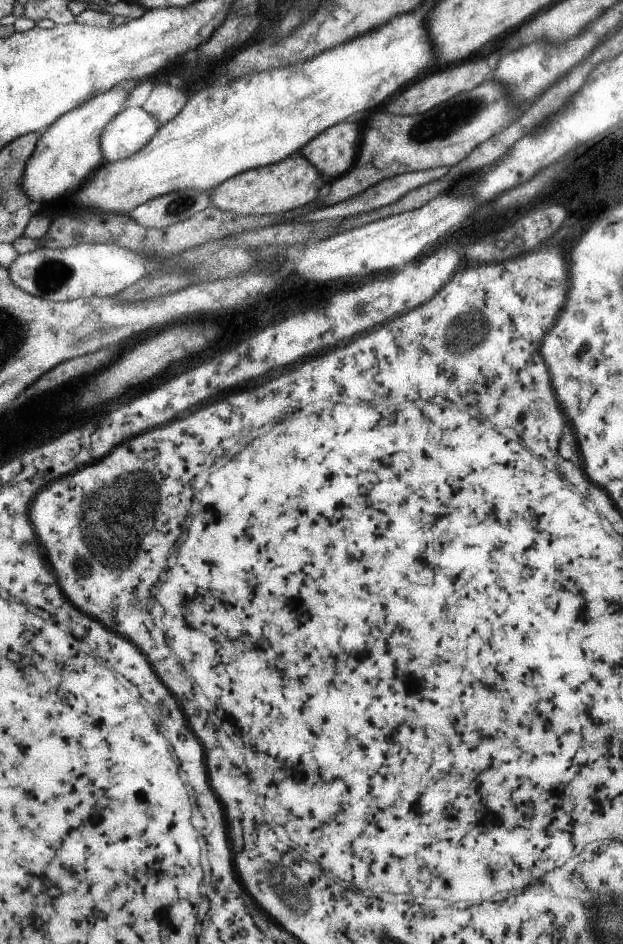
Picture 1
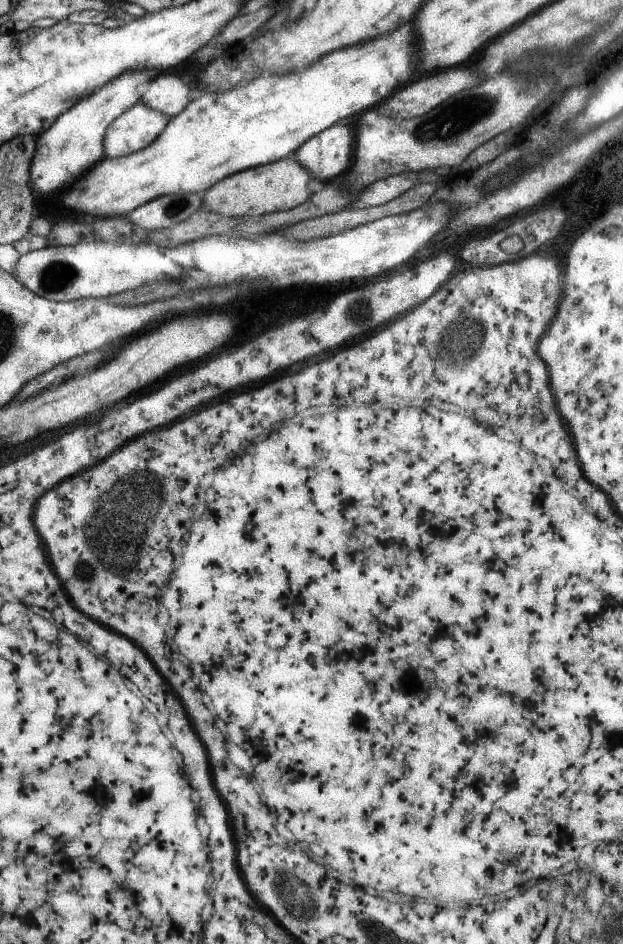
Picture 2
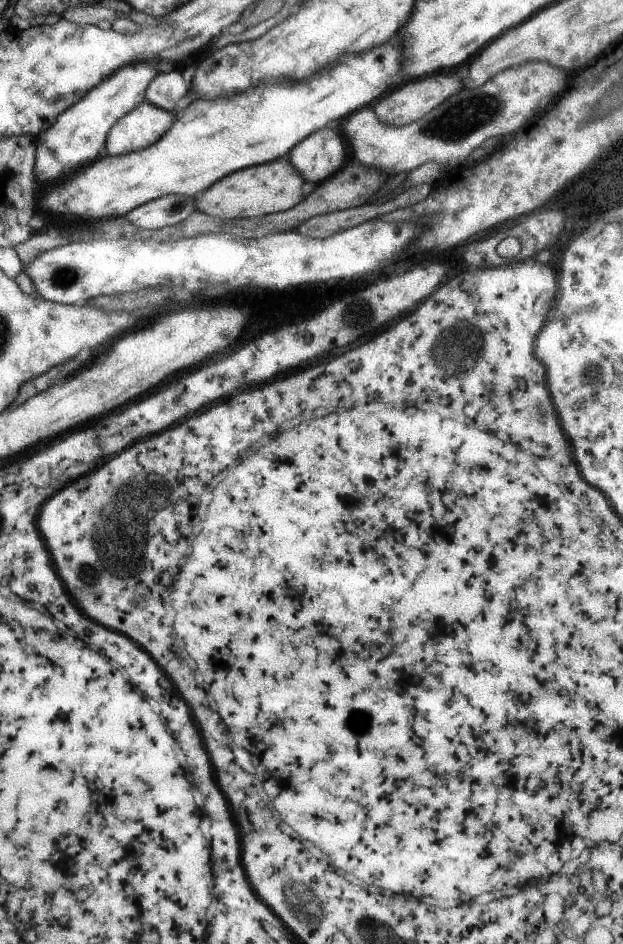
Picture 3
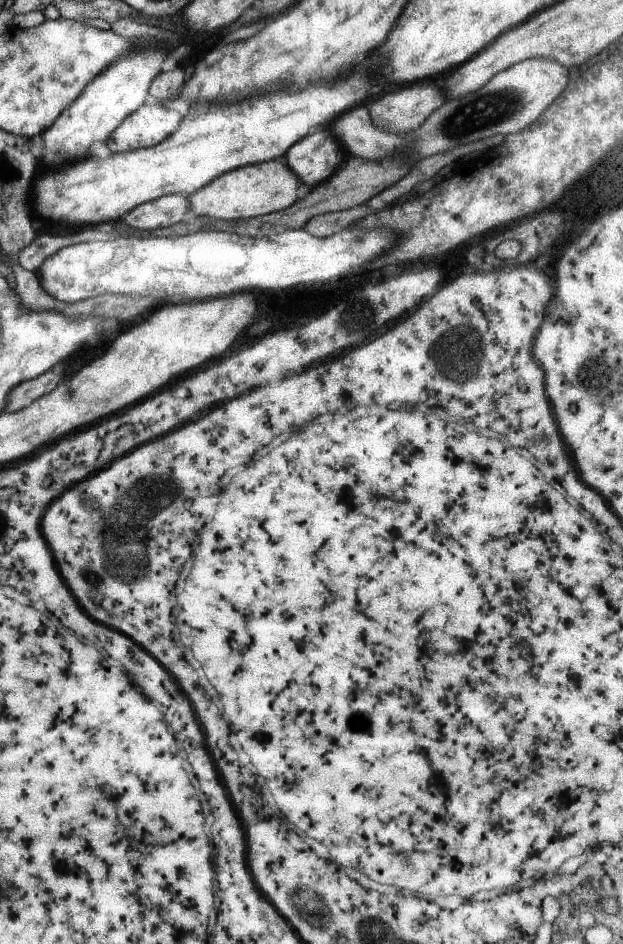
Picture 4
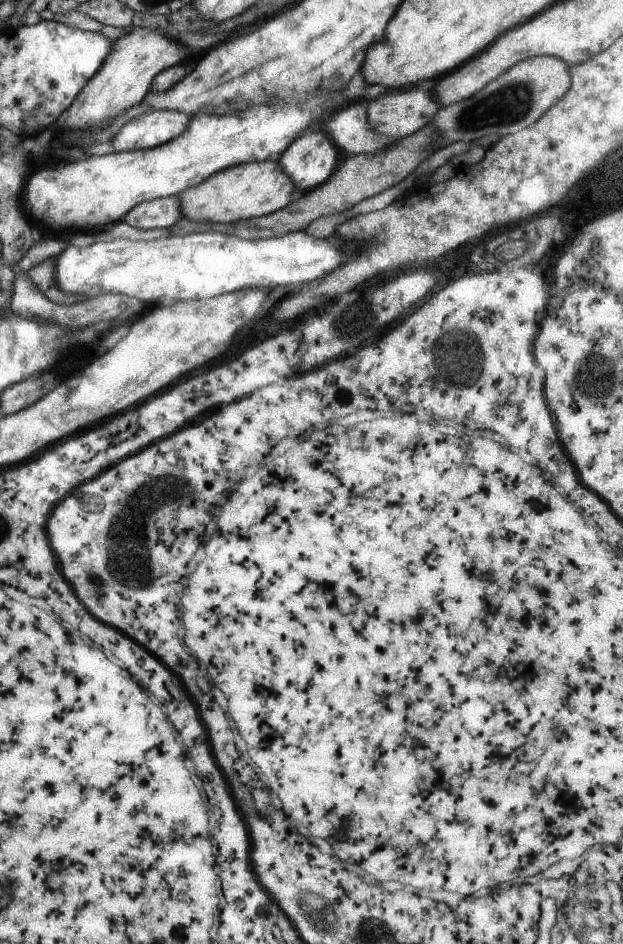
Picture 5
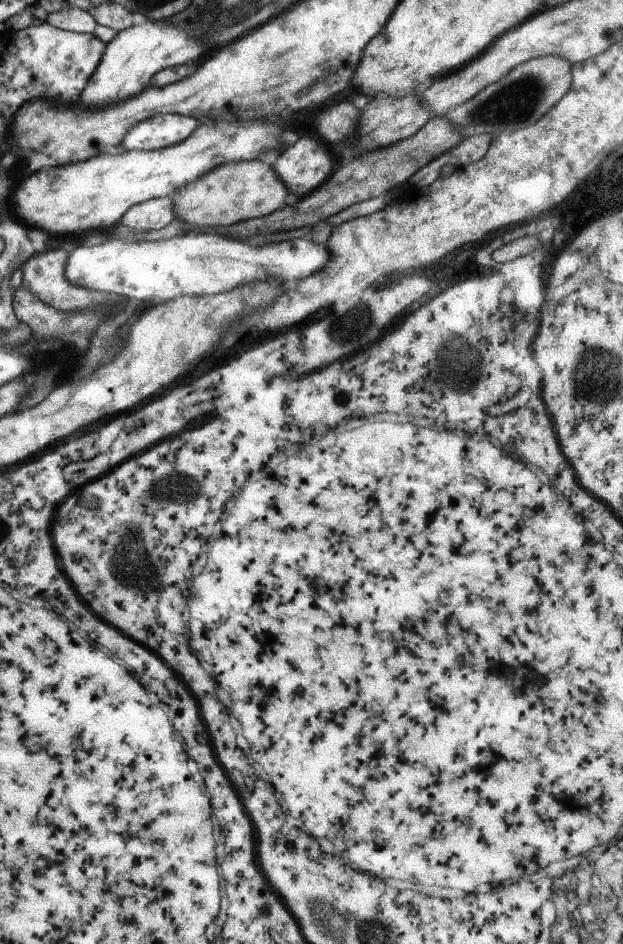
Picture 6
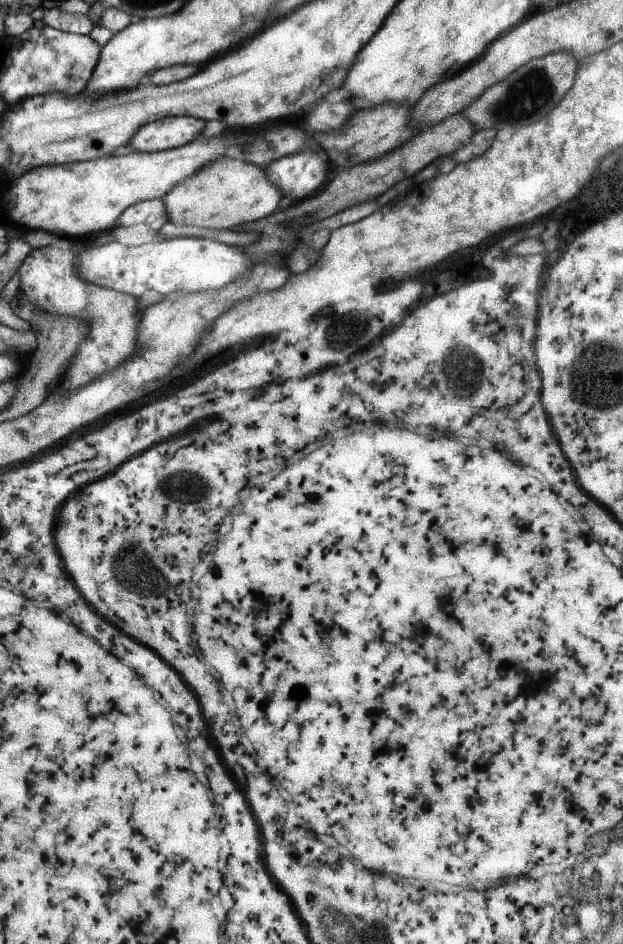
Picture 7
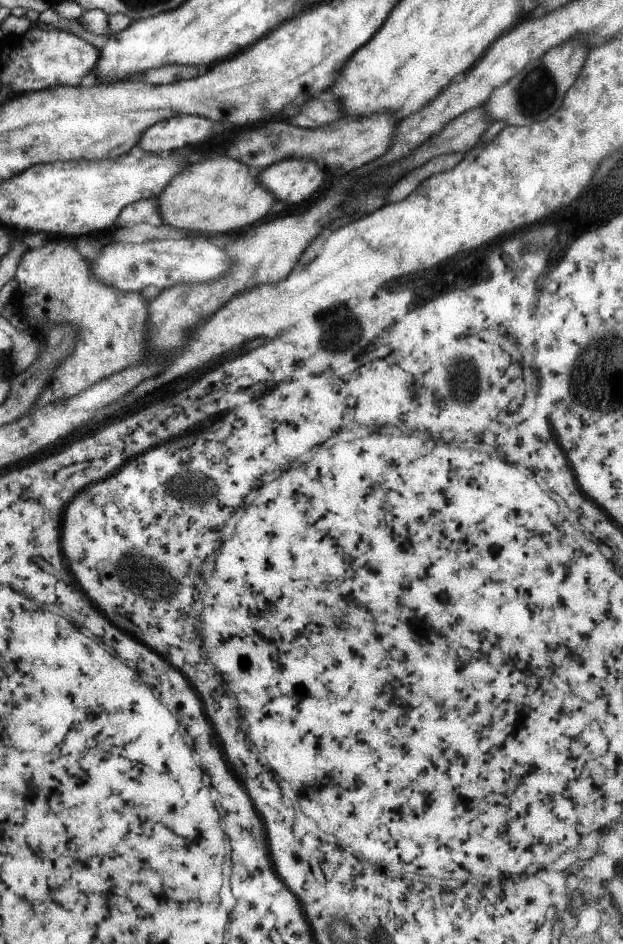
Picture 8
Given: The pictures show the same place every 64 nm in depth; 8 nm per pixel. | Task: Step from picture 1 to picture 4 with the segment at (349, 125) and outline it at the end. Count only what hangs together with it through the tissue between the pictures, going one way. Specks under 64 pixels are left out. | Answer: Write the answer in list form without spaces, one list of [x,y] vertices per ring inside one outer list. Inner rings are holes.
[[[329,130],[306,134],[283,156],[285,164],[298,176],[299,182],[312,188],[334,174],[339,166],[339,144]]]

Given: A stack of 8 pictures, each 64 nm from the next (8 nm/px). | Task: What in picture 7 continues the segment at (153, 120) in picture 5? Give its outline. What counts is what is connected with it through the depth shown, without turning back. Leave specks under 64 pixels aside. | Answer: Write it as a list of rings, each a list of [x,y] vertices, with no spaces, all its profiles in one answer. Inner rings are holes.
[[[166,116],[139,127],[128,145],[143,153],[166,151],[190,143],[204,126],[203,119],[192,116]]]

